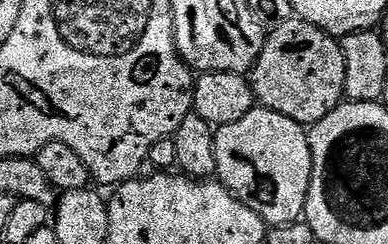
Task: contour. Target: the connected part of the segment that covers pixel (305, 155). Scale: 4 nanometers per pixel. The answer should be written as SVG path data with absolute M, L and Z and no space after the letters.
M254 106L247 117L215 131L216 178L267 225L296 223L304 216L313 176L309 131L283 113Z

